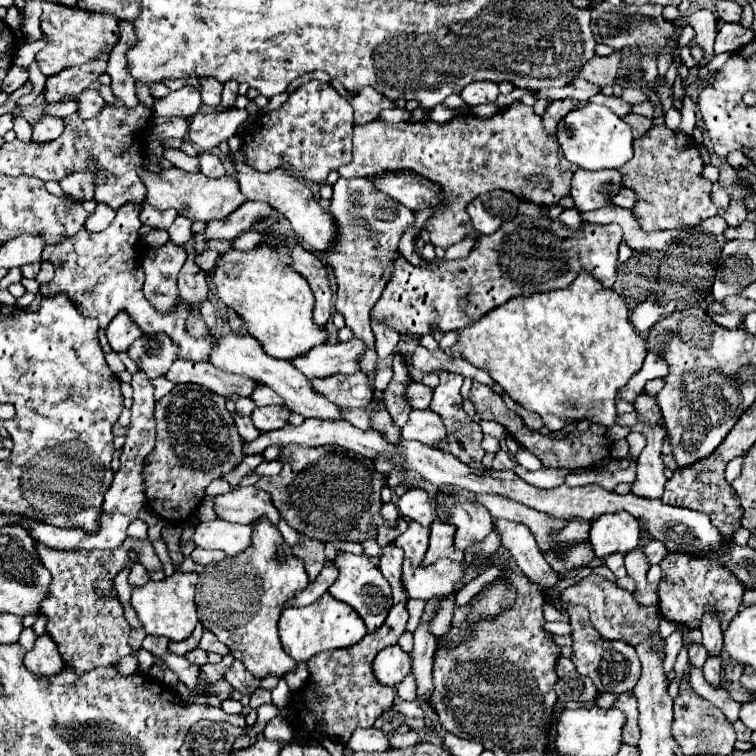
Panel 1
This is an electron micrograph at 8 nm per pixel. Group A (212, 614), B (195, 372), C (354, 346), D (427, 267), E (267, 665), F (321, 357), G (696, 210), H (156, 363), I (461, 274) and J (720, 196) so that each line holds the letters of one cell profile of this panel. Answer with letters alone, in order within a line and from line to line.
A E
B
C F
D I
G
H
J

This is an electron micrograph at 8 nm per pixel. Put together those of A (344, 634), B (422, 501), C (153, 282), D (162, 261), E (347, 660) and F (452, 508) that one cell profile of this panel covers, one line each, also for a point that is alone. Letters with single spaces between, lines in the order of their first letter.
A
B
C D
E
F

